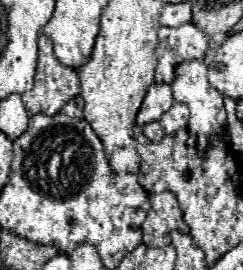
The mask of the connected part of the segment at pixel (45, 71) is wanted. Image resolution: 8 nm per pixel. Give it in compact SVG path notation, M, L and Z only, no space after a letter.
M46 35L38 37L38 69L34 89L22 95L28 115L44 113L56 115L66 101L78 95L80 81L78 71L62 65L52 51L52 39Z

